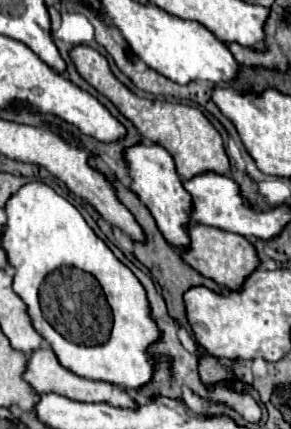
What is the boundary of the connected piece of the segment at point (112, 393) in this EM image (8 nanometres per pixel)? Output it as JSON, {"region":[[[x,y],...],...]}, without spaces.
{"region":[[[46,344],[44,348],[38,348],[36,352],[32,352],[28,356],[28,370],[24,374],[24,378],[28,380],[28,384],[38,392],[38,394],[48,394],[48,392],[54,392],[54,394],[60,394],[60,396],[66,396],[70,400],[76,400],[76,402],[104,402],[104,404],[110,404],[110,406],[118,406],[118,408],[136,408],[138,404],[118,386],[114,384],[108,384],[108,382],[98,382],[98,380],[88,380],[88,378],[80,378],[76,374],[72,374],[68,368],[60,366],[54,350]]]}

